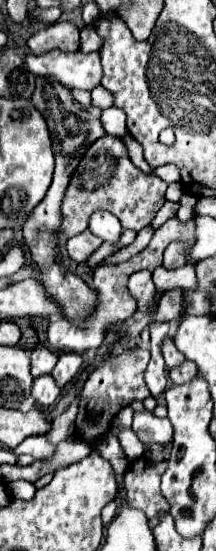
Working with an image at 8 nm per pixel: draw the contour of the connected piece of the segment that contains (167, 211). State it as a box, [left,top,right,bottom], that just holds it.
[150,201,179,230]

